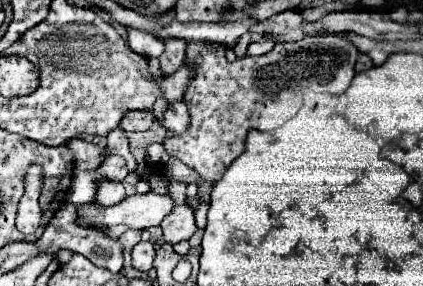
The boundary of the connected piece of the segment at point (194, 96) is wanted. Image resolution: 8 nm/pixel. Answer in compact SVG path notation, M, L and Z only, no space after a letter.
M323 35L323 37L305 37L295 43L277 43L269 53L261 57L243 57L243 59L235 59L233 63L227 63L223 49L213 49L209 47L209 43L201 43L201 41L191 41L187 43L185 63L193 69L193 79L189 81L183 99L189 109L191 121L187 131L181 135L169 131L165 135L163 145L169 157L179 159L191 169L195 169L195 173L203 181L215 183L223 177L223 171L227 171L227 167L245 151L245 139L251 129L271 131L293 117L291 113L295 109L291 107L291 103L295 101L295 93L297 91L301 93L301 87L305 83L309 83L309 87L317 91L325 91L333 95L343 93L351 85L351 79L355 77L355 63L359 55L361 55L359 49L349 39L339 35Z

